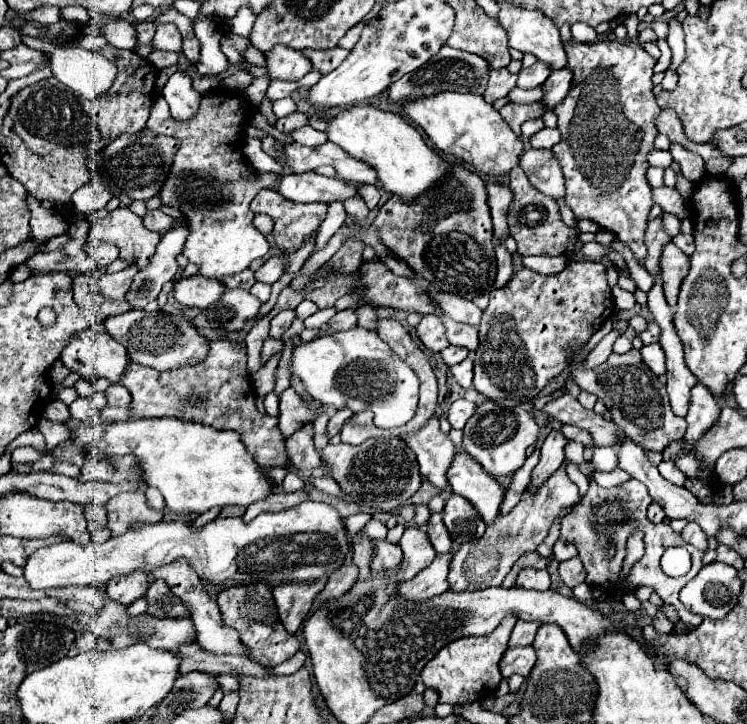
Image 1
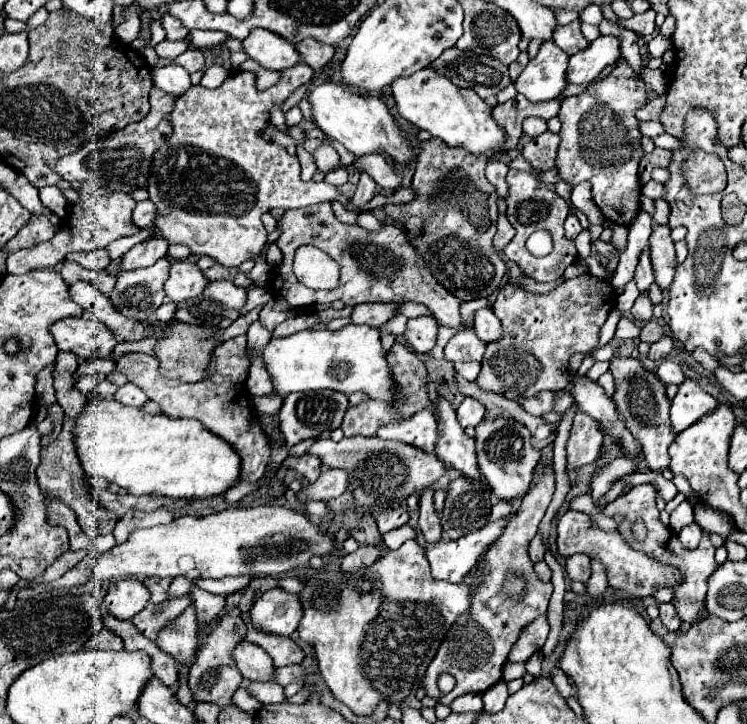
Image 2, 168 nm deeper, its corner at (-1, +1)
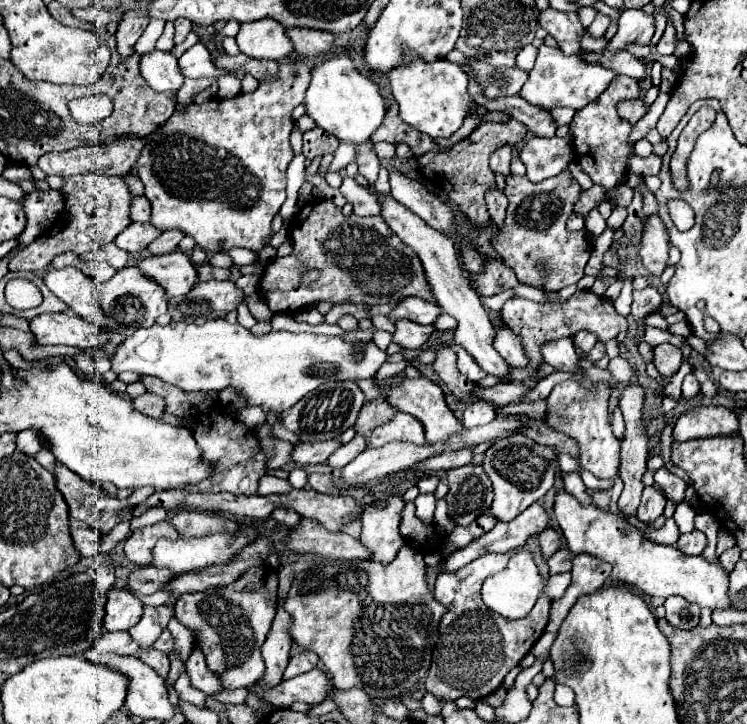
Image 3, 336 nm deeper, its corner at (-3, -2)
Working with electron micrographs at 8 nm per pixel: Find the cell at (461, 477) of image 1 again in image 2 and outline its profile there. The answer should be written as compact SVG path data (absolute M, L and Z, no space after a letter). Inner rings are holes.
M439 397L435 415L437 415L437 429L439 429L435 453L439 455L439 459L443 463L447 463L449 467L457 469L459 473L479 479L481 473L477 467L475 441L459 425L451 403L447 399Z

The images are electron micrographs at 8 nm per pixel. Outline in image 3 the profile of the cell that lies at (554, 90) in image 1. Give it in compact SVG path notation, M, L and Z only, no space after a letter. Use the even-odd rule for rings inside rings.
M623 10L617 34L607 42L607 46L601 52L585 52L583 60L587 60L589 64L601 64L601 58L611 58L617 52L625 50L629 44L649 46L653 32L655 26L651 14L645 14L643 10Z

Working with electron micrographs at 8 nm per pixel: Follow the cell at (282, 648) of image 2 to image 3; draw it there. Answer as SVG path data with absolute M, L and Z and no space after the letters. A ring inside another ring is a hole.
M299 652L295 656L289 658L289 664L285 668L285 678L291 678L291 676L299 676L299 674L305 674L309 670L313 670L319 662L319 656L315 652Z

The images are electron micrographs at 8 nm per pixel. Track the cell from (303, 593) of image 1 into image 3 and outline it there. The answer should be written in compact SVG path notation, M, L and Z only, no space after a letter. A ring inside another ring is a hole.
M277 608L269 636L267 636L265 644L261 646L261 654L263 654L265 666L267 666L265 676L261 678L261 684L275 686L283 678L283 670L287 666L289 650L293 644L289 628L291 628L291 614L285 612L283 608Z

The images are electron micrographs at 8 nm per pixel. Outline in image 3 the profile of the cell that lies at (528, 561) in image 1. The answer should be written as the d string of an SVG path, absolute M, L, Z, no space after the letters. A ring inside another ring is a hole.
M549 526L545 528L541 534L539 534L539 542L541 542L541 552L543 552L543 558L551 558L559 548L561 548L561 540L559 540L559 534Z

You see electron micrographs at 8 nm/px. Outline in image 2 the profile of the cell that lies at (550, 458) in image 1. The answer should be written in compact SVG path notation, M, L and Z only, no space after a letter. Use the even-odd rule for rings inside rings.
M549 465L545 469L543 477L537 479L537 483L531 487L531 491L521 501L517 515L513 517L513 521L509 523L505 533L497 539L497 545L491 545L491 549L483 555L481 567L479 567L481 575L477 575L475 569L469 573L469 587L473 587L471 609L467 615L463 613L455 621L455 625L451 625L449 633L445 635L445 641L441 643L437 655L433 657L431 665L427 667L425 681L423 681L425 693L429 697L435 697L439 703L451 705L451 701L459 695L483 693L491 685L501 681L503 663L507 661L507 655L509 655L511 647L515 645L515 641L519 639L521 631L547 611L549 597L553 593L553 585L551 585L551 581L549 583L539 581L527 549L529 549L531 539L537 533L539 521L543 519L543 515L547 511L553 491L555 491L555 475L553 475L553 465ZM509 573L525 573L525 577L527 577L527 595L521 603L513 603L513 601L507 601L505 597L501 597L501 587ZM441 673L449 673L455 677L455 687L445 697L439 693L439 687L437 687L437 679Z

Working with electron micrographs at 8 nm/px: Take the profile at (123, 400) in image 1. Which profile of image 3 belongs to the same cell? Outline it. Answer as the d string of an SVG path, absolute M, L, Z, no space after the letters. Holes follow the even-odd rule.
M145 392L145 394L137 396L137 398L133 398L133 408L139 410L141 414L145 414L145 416L159 418L163 414L165 404L163 404L163 400L159 396L155 396L151 392Z

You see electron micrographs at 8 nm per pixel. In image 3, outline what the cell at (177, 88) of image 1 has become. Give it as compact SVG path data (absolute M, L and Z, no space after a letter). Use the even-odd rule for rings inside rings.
M155 50L141 58L141 76L157 92L175 92L185 82L177 58L161 50Z

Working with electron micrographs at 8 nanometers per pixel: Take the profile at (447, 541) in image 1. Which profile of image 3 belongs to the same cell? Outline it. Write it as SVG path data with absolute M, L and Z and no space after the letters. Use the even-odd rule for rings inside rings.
M423 476L423 478L419 478L417 488L419 488L421 494L433 494L435 488L437 488L437 484L439 484L439 478L437 476L427 476L427 478Z

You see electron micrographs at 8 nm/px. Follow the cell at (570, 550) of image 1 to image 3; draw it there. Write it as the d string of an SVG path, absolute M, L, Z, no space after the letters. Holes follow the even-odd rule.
M559 492L555 496L555 518L563 530L567 546L573 554L591 554L613 566L611 580L629 584L647 596L681 596L687 602L695 602L701 608L729 608L727 598L727 572L719 562L711 564L699 556L685 556L675 546L653 544L643 534L625 522L615 512L603 512L597 506L581 506L571 494Z

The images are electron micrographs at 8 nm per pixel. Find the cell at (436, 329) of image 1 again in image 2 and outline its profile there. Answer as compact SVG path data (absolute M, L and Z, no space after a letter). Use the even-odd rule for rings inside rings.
M417 317L407 321L405 339L417 353L429 353L437 341L437 323L431 317Z

